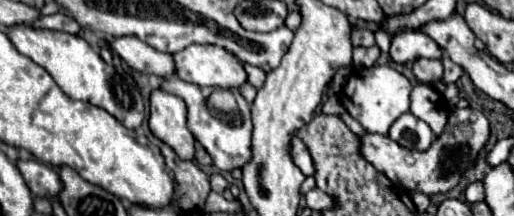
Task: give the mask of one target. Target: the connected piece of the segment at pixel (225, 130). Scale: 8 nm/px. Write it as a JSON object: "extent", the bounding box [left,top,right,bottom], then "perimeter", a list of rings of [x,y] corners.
{"extent":[162,77,252,171],"perimeter":[[[164,77],[162,85],[164,91],[180,97],[186,103],[188,109],[188,129],[194,135],[194,139],[212,155],[214,165],[220,171],[232,171],[236,167],[244,167],[250,161],[250,135],[252,135],[252,123],[250,123],[250,105],[244,101],[244,97],[238,93],[238,89],[232,89],[232,95],[236,99],[236,111],[232,113],[232,121],[220,121],[212,115],[208,107],[208,97],[214,93],[214,87],[198,87],[194,83],[180,81],[178,77]]]}

